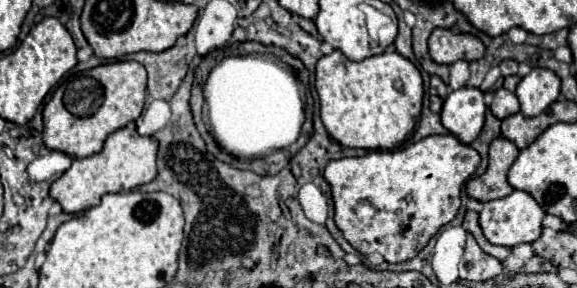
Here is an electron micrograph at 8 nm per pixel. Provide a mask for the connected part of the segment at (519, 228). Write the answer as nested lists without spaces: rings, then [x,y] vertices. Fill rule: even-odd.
[[[513,190],[505,198],[485,202],[483,210],[479,214],[479,224],[483,228],[485,238],[491,244],[513,248],[513,246],[519,246],[519,244],[535,242],[543,232],[543,218],[545,218],[545,210],[533,200],[533,196],[529,196],[529,192]]]

